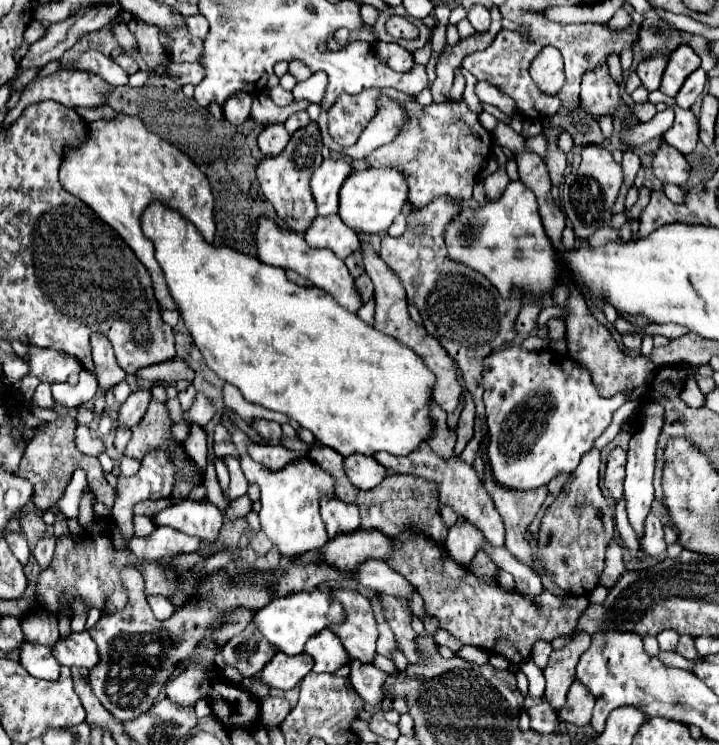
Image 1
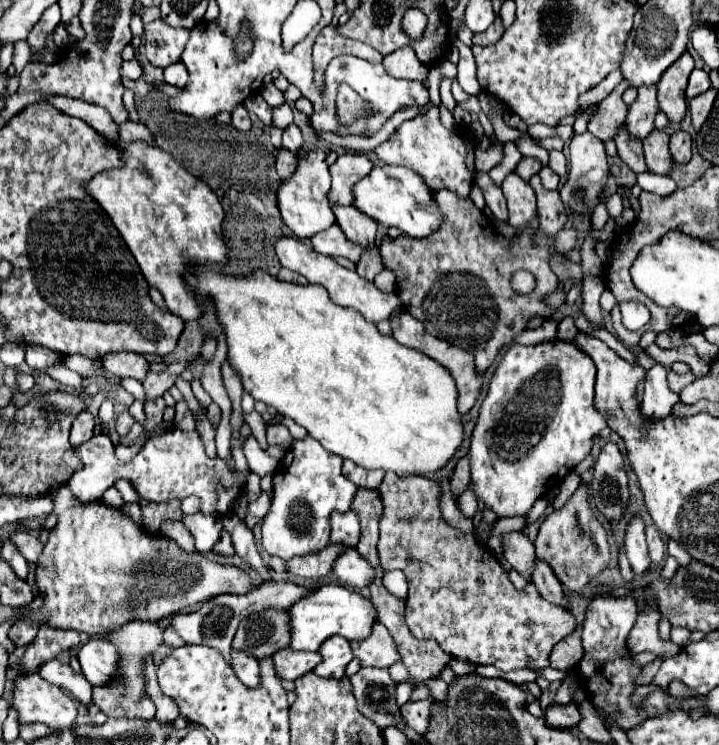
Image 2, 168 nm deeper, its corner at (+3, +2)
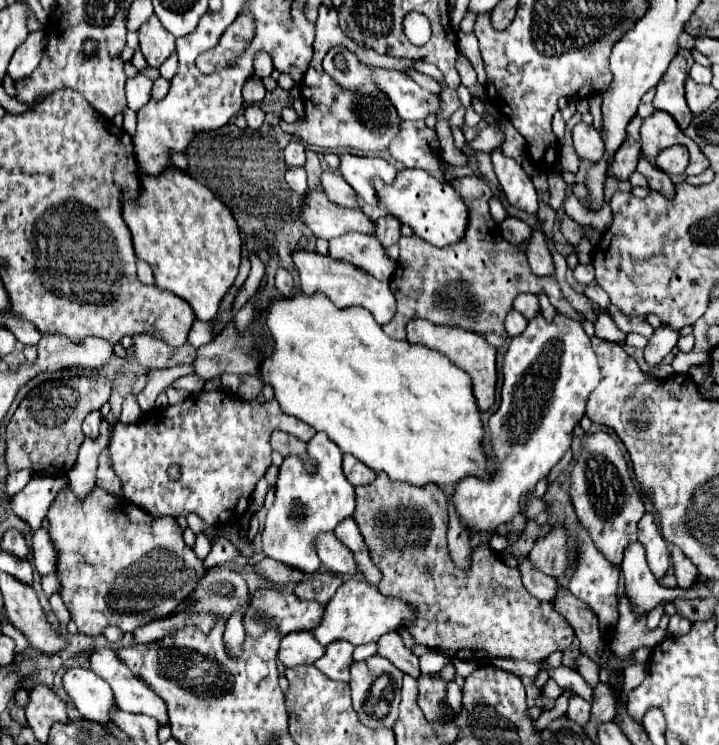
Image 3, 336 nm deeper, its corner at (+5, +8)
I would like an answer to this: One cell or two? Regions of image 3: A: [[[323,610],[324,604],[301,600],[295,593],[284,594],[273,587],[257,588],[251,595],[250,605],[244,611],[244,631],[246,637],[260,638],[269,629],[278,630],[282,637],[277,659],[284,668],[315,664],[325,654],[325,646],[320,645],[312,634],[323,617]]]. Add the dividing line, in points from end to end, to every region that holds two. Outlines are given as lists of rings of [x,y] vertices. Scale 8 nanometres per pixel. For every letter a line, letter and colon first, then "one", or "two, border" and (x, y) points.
A: two, border (311, 631), (295, 631), (287, 633), (282, 637)

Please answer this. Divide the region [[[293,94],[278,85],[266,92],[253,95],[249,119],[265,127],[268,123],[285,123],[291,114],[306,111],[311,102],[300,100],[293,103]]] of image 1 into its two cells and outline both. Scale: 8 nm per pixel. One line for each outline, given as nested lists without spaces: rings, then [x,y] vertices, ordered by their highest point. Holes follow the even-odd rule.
[[[278,85],[272,89],[266,89],[266,94],[272,99],[272,102],[278,107],[289,106],[290,103],[293,103],[293,94],[284,90],[282,86]]]
[[[266,92],[253,95],[253,104],[250,110],[249,119],[259,124],[260,127],[265,127],[268,123],[285,123],[291,114],[300,111],[306,111],[311,102],[300,100],[295,103],[290,103],[289,106],[278,107]]]

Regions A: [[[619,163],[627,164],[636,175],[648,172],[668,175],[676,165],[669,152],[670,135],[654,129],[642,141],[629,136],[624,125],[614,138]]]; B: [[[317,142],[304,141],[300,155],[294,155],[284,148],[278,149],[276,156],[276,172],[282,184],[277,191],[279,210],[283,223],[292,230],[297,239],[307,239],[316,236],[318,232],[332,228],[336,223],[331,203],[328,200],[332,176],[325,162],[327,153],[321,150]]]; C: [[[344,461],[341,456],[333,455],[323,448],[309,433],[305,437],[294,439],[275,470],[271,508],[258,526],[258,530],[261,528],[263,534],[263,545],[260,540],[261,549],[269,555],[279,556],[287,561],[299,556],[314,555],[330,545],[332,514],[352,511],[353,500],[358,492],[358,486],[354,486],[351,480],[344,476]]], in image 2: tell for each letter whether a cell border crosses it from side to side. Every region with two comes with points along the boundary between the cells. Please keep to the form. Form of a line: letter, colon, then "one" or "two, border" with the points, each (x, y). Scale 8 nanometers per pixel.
A: two, border (642, 141), (643, 159), (646, 166), (652, 172)
B: two, border (298, 155), (295, 170), (282, 181)
C: one

